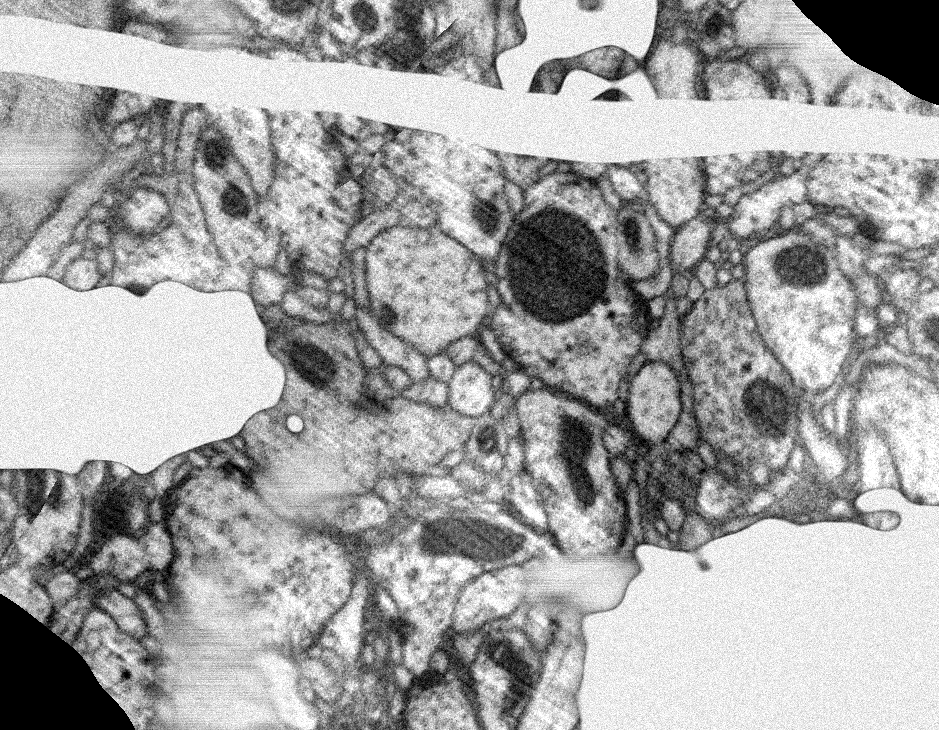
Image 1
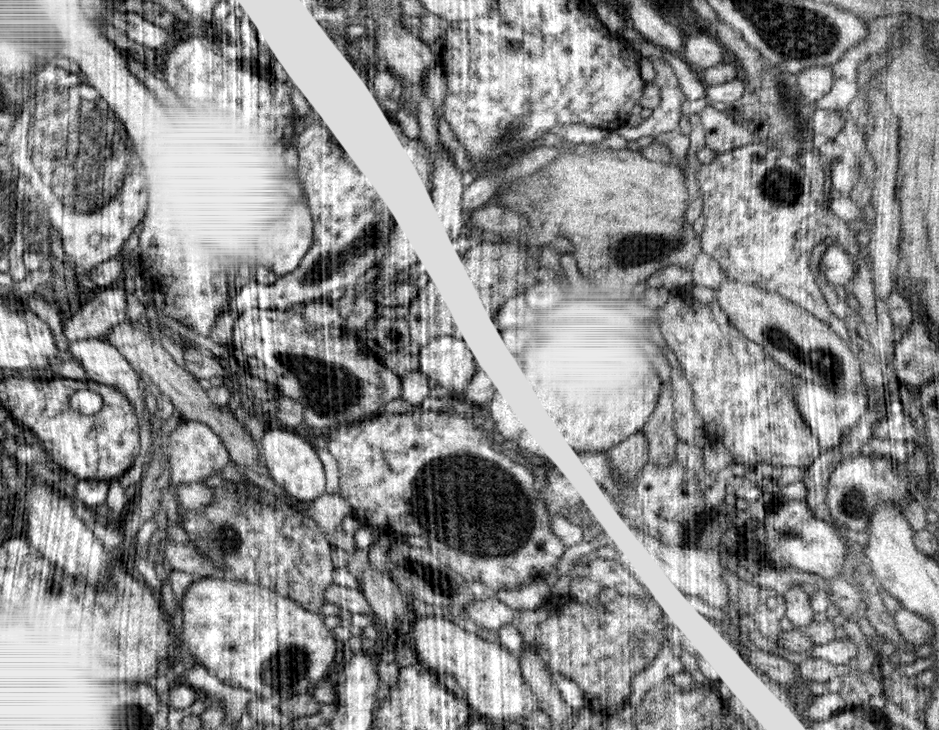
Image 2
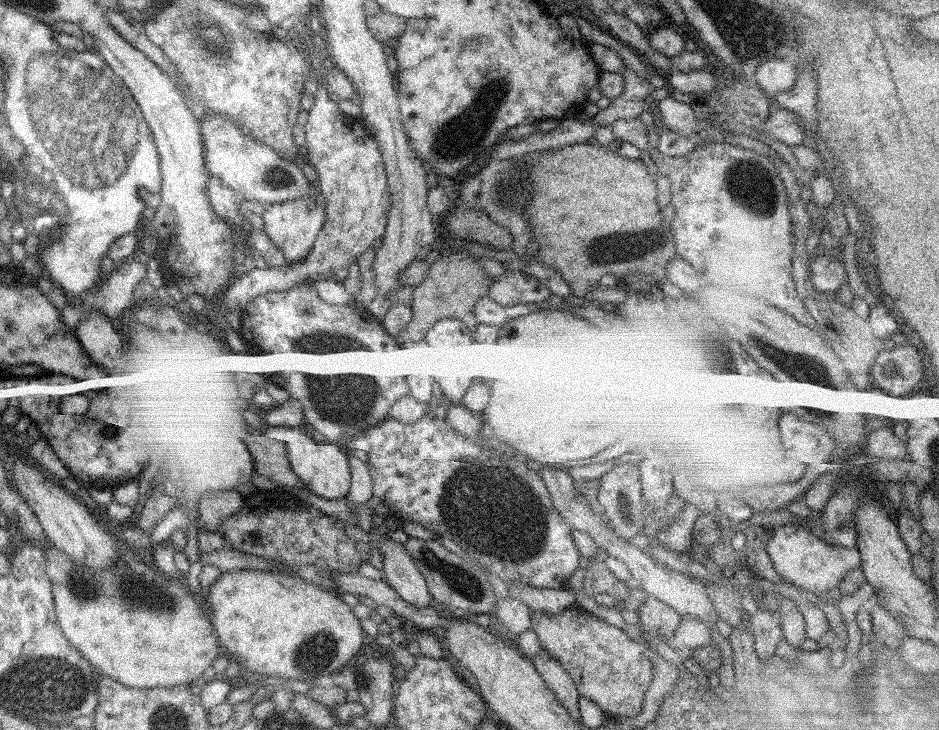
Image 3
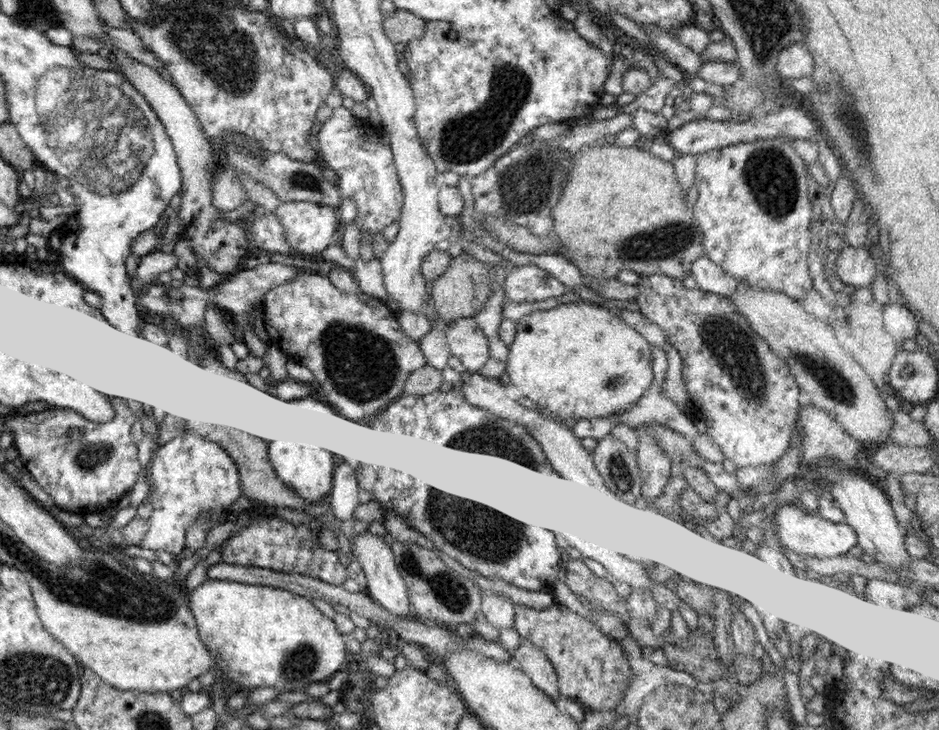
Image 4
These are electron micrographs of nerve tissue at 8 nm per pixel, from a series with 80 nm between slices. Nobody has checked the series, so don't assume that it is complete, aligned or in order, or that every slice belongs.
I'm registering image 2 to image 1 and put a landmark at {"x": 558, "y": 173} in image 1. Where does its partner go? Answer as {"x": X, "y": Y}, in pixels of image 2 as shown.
{"x": 545, "y": 579}

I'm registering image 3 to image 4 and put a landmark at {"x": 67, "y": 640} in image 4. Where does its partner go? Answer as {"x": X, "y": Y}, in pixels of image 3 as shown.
{"x": 84, "y": 643}

